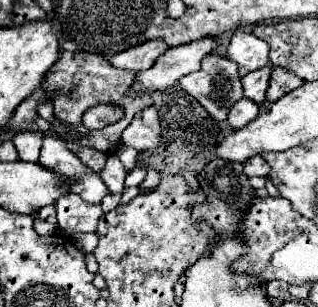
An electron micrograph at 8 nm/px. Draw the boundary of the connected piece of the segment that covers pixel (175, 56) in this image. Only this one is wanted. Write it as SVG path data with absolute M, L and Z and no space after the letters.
M203 37L201 41L191 41L167 49L155 65L147 71L137 73L135 91L163 91L177 83L183 75L189 75L201 67L201 59L211 55L219 45L217 37Z

